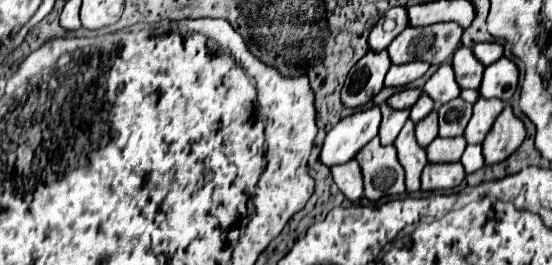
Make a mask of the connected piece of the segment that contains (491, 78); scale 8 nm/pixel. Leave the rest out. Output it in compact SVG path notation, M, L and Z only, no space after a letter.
M499 58L499 62L493 62L485 68L483 84L479 88L479 94L483 98L499 98L503 102L511 100L511 96L517 90L519 82L519 70L509 58Z

